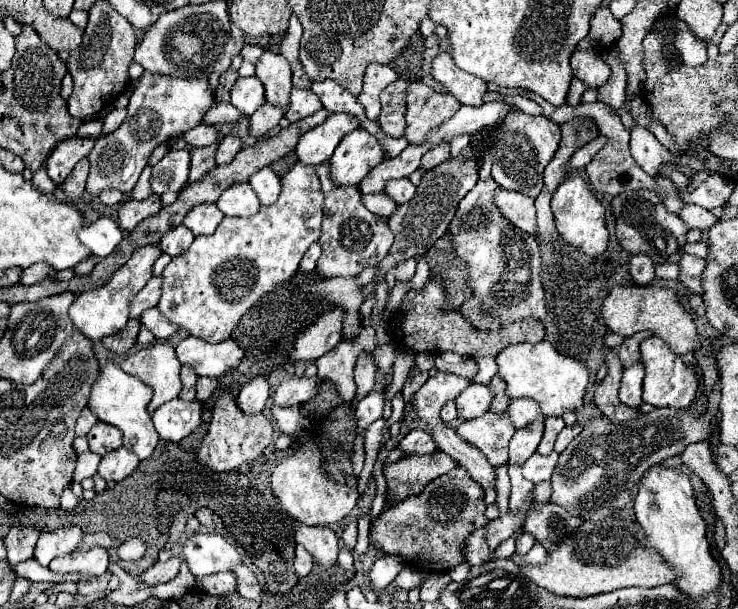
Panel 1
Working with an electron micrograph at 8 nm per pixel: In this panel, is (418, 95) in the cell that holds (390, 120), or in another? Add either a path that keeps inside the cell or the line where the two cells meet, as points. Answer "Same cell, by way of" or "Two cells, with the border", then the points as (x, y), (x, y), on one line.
Two cells, with the border (404, 136), (405, 129), (407, 128), (405, 119), (407, 112), (406, 98), (412, 80)

